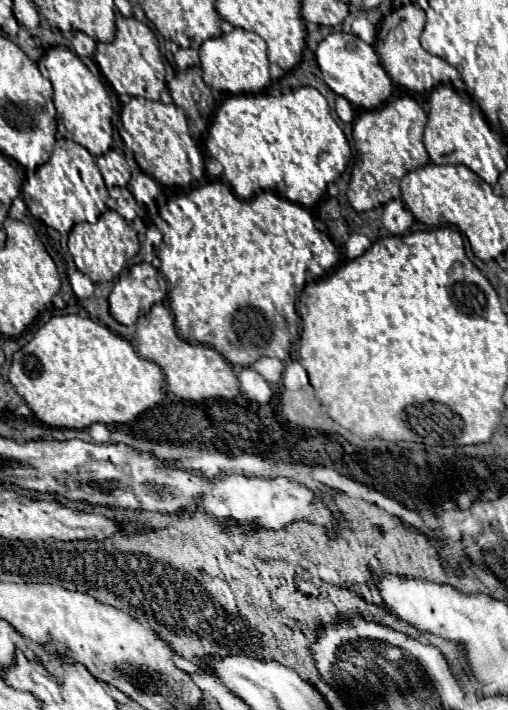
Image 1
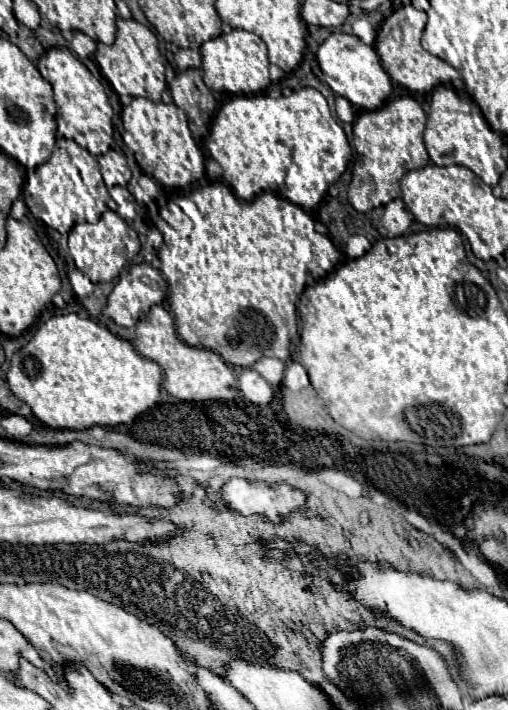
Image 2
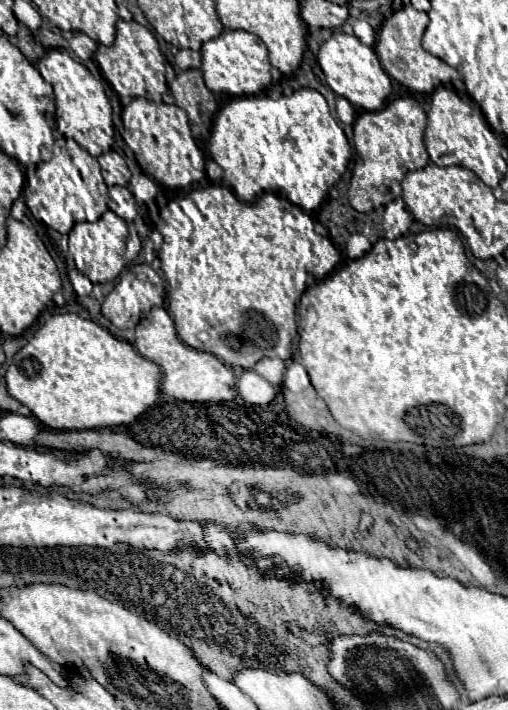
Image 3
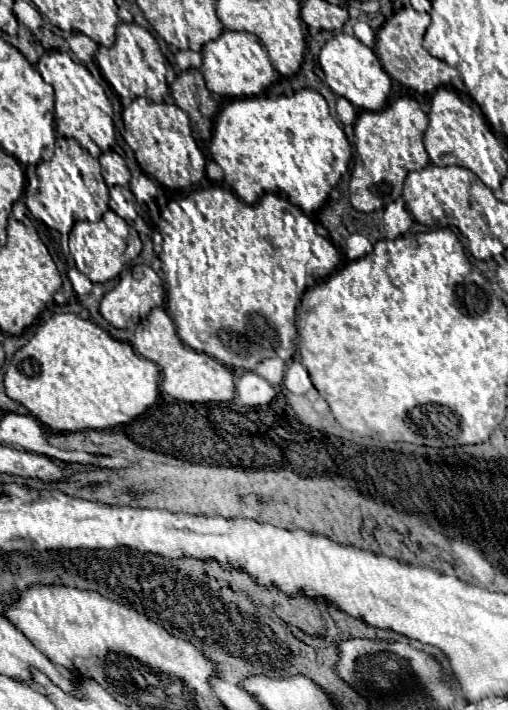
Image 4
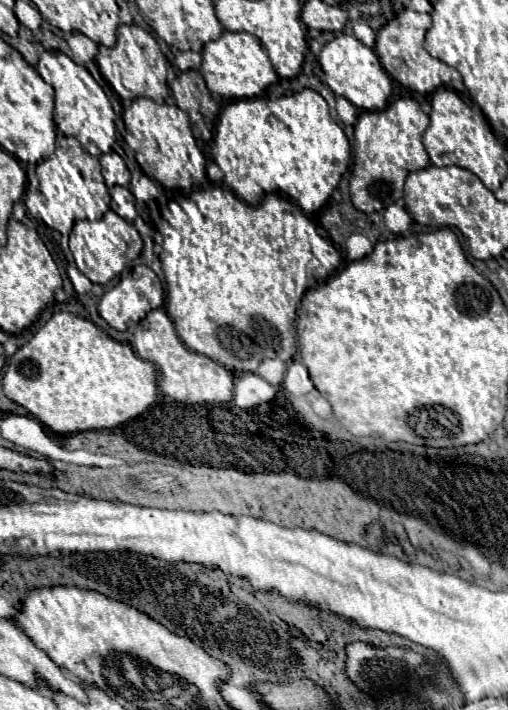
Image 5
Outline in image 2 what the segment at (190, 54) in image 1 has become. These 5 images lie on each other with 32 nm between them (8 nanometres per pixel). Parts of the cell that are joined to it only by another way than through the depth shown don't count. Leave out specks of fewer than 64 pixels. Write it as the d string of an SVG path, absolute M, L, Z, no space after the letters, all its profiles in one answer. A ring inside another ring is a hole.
M178 50L174 54L174 60L176 60L176 66L180 70L188 70L188 68L200 68L202 60L200 60L200 52L196 50Z

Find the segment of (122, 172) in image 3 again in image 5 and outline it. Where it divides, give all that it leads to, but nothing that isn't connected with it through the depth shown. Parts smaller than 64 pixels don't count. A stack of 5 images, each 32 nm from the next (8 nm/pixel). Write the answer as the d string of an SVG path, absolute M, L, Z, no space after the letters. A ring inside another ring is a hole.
M108 152L99 157L102 175L108 188L114 185L127 187L130 184L130 172L124 160L116 152Z

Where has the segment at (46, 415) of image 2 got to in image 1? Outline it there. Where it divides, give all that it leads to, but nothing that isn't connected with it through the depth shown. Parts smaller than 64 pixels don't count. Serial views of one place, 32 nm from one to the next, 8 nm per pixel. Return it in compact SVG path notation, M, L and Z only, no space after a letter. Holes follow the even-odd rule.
M78 314L52 316L32 340L12 356L8 374L16 394L30 406L34 416L52 428L76 428L84 430L96 422L100 424L128 424L138 414L154 408L162 400L164 374L158 364L136 354L134 346L110 332L106 326L92 318L80 318Z

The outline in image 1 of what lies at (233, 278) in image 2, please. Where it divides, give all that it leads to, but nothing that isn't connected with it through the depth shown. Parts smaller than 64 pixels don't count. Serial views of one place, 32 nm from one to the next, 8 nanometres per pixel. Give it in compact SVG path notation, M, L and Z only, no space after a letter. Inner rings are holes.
M218 180L170 198L159 209L158 216L152 216L152 222L164 234L158 258L162 262L160 270L170 282L168 302L178 334L190 344L212 346L232 366L246 368L262 356L274 356L286 362L290 358L292 342L298 338L298 314L294 306L298 294L313 279L328 274L340 257L329 236L316 230L306 208L284 200L274 192L262 192L258 198L242 200Z

